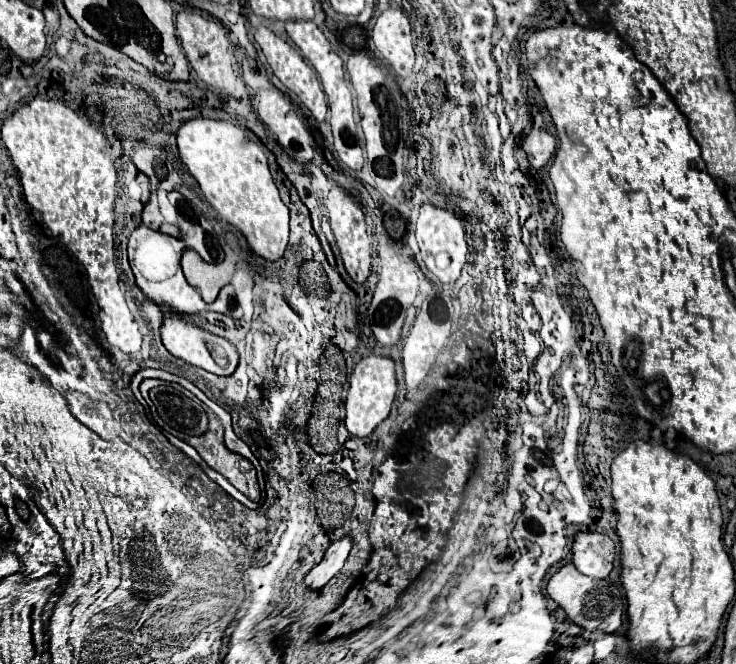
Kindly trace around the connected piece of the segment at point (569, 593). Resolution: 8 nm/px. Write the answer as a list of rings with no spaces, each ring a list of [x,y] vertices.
[[[572,562],[564,564],[558,568],[558,572],[552,574],[546,586],[550,598],[560,604],[568,618],[582,626],[586,632],[602,632],[602,634],[612,634],[622,626],[622,614],[626,610],[626,598],[616,594],[612,590],[612,584],[608,580],[598,580],[580,574]]]

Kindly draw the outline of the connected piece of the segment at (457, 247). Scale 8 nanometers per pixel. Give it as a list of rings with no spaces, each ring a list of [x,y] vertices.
[[[422,204],[418,220],[416,220],[416,240],[418,240],[426,268],[442,284],[452,284],[460,278],[462,266],[468,260],[468,242],[466,242],[466,232],[464,232],[460,220],[454,216],[454,212],[436,208],[432,204]]]

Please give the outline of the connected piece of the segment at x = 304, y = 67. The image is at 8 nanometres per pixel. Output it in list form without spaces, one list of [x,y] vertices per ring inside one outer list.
[[[264,26],[256,28],[254,38],[256,38],[256,42],[260,44],[260,48],[262,48],[264,56],[266,56],[266,62],[270,64],[274,76],[276,76],[290,92],[294,92],[294,94],[302,100],[302,104],[311,112],[315,120],[318,122],[325,121],[326,112],[328,112],[328,102],[326,102],[326,94],[324,94],[324,90],[322,90],[322,84],[320,84],[316,72],[312,70],[312,66],[300,56],[300,52],[298,52],[294,46],[290,46],[288,42],[284,42],[282,38],[278,38],[274,32],[270,32],[270,30],[264,28]]]

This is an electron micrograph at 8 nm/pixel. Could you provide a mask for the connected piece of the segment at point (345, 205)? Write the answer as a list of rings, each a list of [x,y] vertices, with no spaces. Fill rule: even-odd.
[[[334,186],[328,192],[324,206],[326,206],[326,212],[328,212],[328,220],[330,220],[336,244],[340,248],[340,256],[342,256],[344,268],[346,268],[346,272],[350,274],[350,278],[354,282],[362,284],[370,276],[370,272],[372,272],[372,268],[370,268],[372,266],[372,242],[370,242],[370,236],[366,232],[364,214],[362,214],[360,206],[344,192],[342,186]]]

